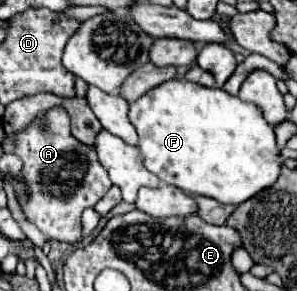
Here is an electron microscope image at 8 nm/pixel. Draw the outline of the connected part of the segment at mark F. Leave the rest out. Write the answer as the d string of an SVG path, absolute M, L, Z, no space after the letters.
M173 79L145 93L129 107L129 119L139 133L139 151L145 167L163 183L173 185L189 195L211 197L223 205L241 205L259 191L271 187L281 173L281 151L277 149L275 131L263 119L255 103L245 103L223 89L207 89L191 81Z

